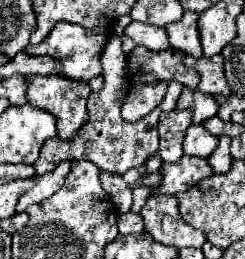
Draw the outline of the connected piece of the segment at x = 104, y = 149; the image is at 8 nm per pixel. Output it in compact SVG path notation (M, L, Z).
M110 35L108 47L104 47L102 77L104 77L104 87L98 93L90 93L90 97L88 97L88 113L90 113L88 123L84 123L84 127L72 139L52 137L44 143L40 157L34 163L34 169L38 175L52 171L64 159L66 161L86 159L86 161L92 161L94 165L98 165L102 171L124 175L128 169L142 167L150 157L154 157L158 153L158 129L156 129L158 117L164 111L176 109L176 101L182 91L180 83L168 83L168 93L164 95L162 103L152 113L142 117L140 121L130 123L130 121L124 121L120 115L120 109L124 103L122 87L126 85L126 57L122 53L122 41L116 35Z

